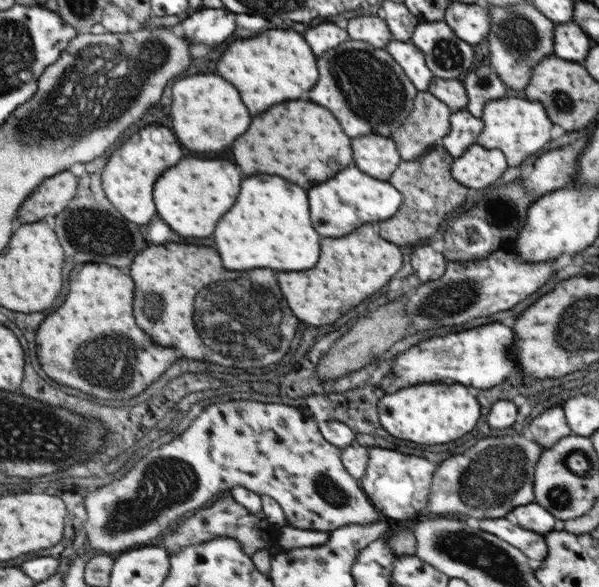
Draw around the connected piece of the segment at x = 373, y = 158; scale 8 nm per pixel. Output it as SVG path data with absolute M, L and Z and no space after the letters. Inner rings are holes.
M382 136L354 138L352 150L354 150L356 168L380 180L388 180L401 161L394 140Z

